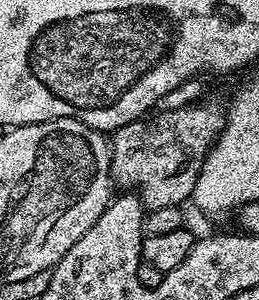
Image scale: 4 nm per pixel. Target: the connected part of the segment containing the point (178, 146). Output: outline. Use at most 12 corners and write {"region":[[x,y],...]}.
{"region":[[218,102],[113,131],[110,176],[147,211],[191,201]]}

